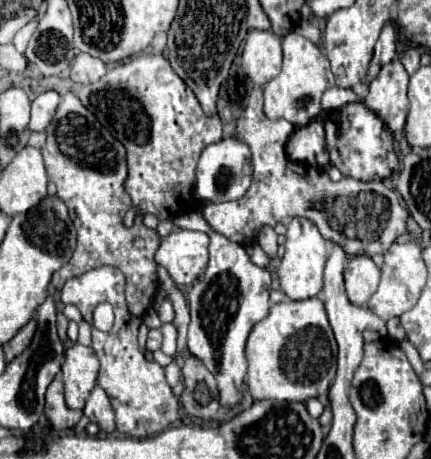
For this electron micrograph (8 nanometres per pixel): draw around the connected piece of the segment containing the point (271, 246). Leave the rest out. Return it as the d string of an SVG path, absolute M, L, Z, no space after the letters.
M265 225L261 227L259 235L257 235L257 243L261 245L261 249L273 259L277 255L277 233L273 231L273 227Z

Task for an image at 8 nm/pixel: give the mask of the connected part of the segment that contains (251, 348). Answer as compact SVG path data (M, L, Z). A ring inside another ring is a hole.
M317 297L305 301L284 300L269 309L269 315L259 321L247 337L247 387L255 401L277 399L277 401L307 401L313 397L323 397L333 383L337 373L337 343L333 331L329 329L327 313L323 301Z

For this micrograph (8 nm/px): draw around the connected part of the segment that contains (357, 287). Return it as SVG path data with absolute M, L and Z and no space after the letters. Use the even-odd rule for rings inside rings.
M355 257L345 265L345 291L353 305L365 307L369 297L377 291L379 269L369 257Z

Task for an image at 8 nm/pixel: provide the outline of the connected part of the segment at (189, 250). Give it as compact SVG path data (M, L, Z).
M189 229L173 231L161 241L155 261L169 271L177 285L191 285L207 267L207 245L207 233Z

